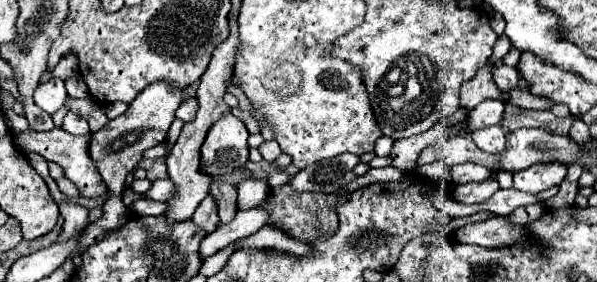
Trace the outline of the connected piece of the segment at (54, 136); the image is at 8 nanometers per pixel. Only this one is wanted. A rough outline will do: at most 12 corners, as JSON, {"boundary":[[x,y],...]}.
{"boundary":[[20,132],[20,152],[56,162],[84,198],[104,196],[88,136]]}

